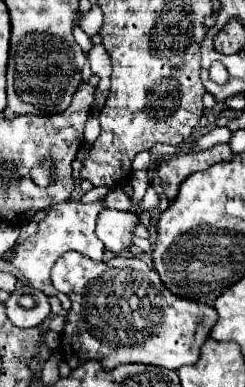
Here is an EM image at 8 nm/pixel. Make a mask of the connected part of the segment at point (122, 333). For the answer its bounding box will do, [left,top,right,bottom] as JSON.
[51,252,217,370]

